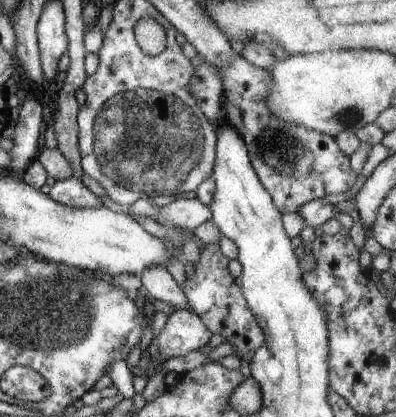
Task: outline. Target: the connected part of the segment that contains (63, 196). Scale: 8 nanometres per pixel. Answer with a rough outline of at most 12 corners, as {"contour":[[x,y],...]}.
{"contour":[[78,177],[56,181],[48,195],[60,204],[103,205]]}

